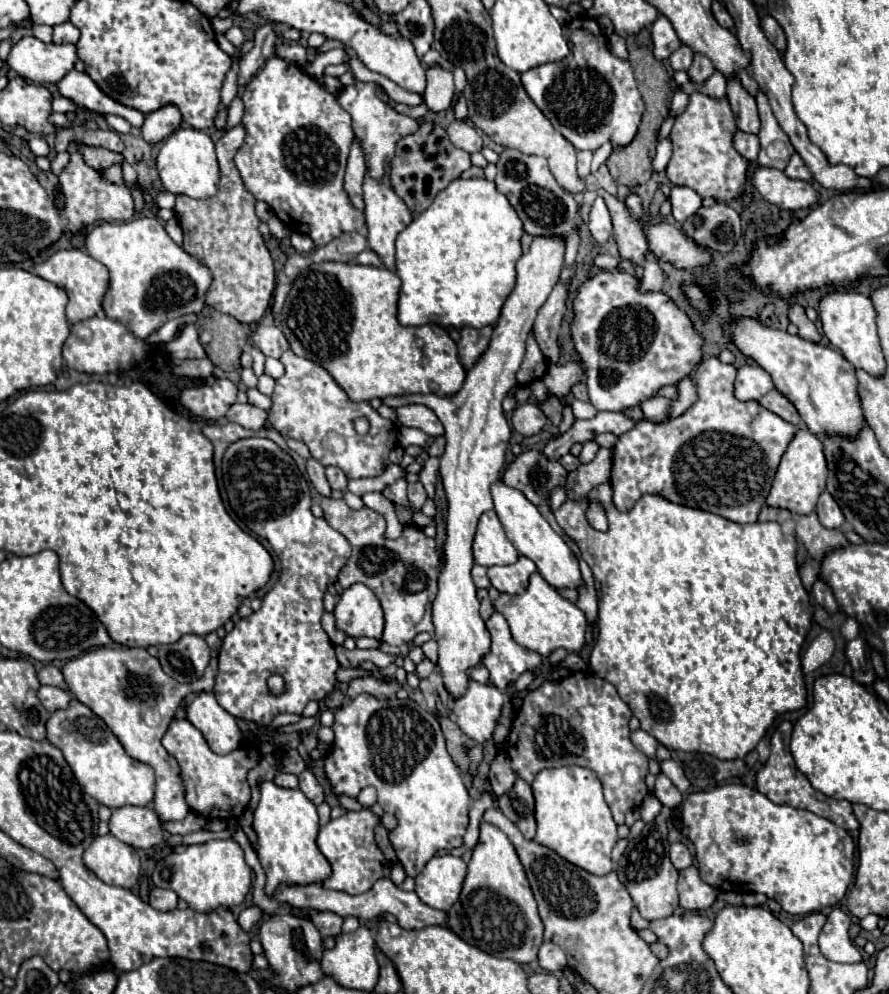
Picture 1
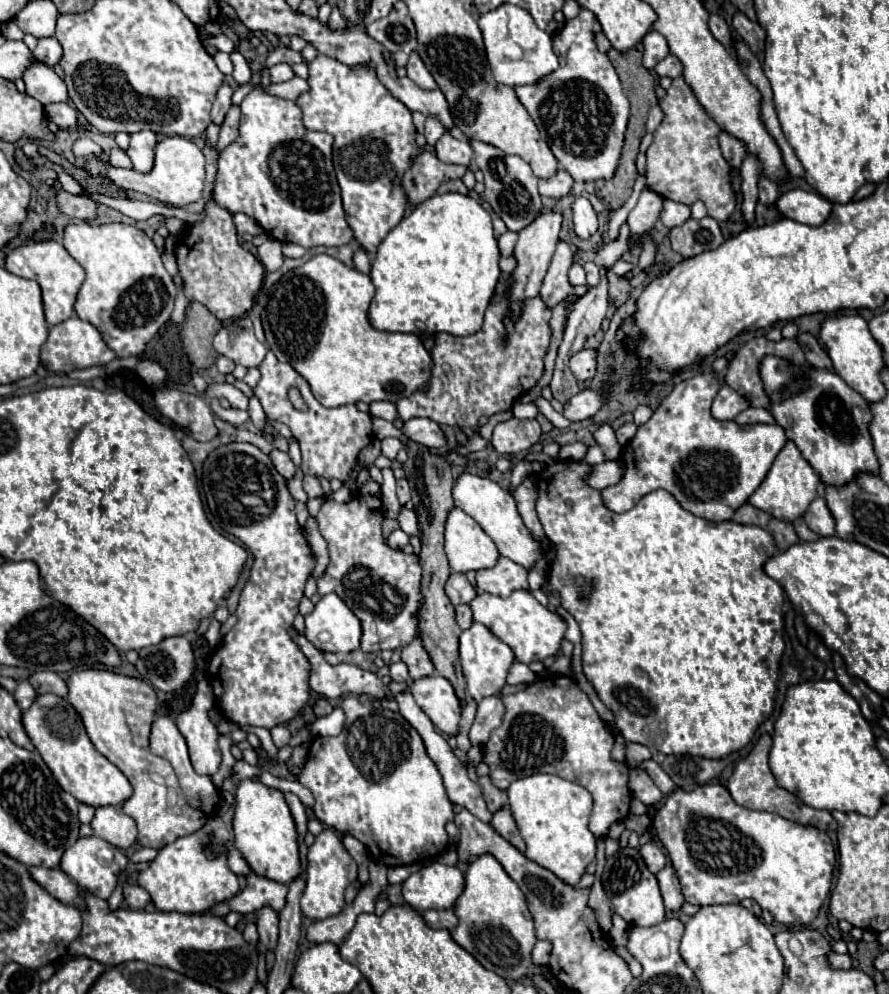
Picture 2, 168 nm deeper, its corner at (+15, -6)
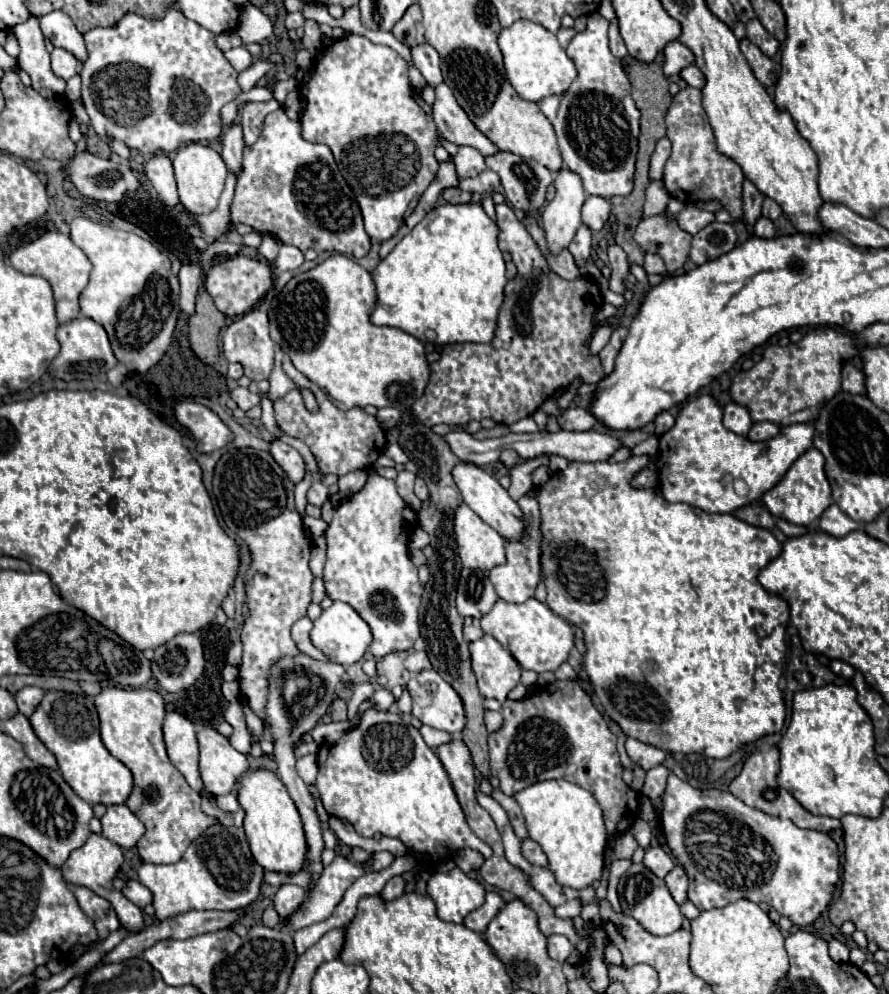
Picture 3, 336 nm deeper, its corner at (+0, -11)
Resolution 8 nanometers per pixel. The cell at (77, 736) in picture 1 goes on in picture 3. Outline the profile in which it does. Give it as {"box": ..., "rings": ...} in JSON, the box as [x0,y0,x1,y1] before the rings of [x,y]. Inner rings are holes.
{"box":[30,691,134,805],"rings":[[[46,691],[40,707],[36,707],[36,711],[30,715],[30,725],[36,731],[38,739],[54,753],[60,773],[78,797],[82,797],[90,805],[126,803],[134,787],[132,773],[104,747],[100,739],[98,713],[90,697],[66,691]]]}

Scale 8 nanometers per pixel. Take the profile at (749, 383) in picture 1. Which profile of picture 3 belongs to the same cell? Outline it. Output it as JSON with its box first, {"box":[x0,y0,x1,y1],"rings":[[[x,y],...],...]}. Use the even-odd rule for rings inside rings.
{"box":[724,403,752,437],"rings":[[[728,403],[724,407],[724,427],[734,431],[736,435],[742,435],[746,437],[746,433],[750,431],[752,427],[752,419],[748,415],[748,411],[742,407],[742,405],[736,405],[736,403]]]}

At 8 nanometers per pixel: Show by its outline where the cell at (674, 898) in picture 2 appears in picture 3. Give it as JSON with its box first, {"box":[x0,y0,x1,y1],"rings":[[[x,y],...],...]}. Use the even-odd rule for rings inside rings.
{"box":[664,865,688,903],"rings":[[[676,865],[676,867],[664,877],[664,881],[666,881],[666,885],[668,885],[668,889],[670,889],[670,893],[672,893],[672,897],[674,897],[676,903],[686,901],[688,875],[686,875],[686,871],[682,869],[682,865]]]}

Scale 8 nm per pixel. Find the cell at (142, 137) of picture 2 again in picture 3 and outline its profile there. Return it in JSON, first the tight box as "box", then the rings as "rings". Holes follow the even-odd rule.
{"box":[144,153,180,207],"rings":[[[164,153],[154,155],[144,165],[144,171],[146,171],[146,177],[152,183],[154,191],[158,193],[158,199],[162,203],[166,203],[168,207],[176,207],[180,203],[180,199],[178,199],[178,191],[176,191],[172,161]]]}

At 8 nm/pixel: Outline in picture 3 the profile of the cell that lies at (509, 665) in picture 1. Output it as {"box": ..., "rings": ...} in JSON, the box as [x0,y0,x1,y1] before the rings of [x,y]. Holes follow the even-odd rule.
{"box":[470,635,522,701],"rings":[[[490,635],[470,643],[470,655],[480,693],[506,701],[506,695],[518,685],[522,673],[516,659]]]}

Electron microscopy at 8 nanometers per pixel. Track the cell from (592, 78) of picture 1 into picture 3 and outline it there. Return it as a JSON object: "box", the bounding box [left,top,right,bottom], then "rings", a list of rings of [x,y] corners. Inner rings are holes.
{"box":[538,13,640,199],"rings":[[[600,13],[588,15],[586,31],[576,33],[576,37],[566,47],[566,55],[570,59],[580,59],[580,73],[576,81],[566,93],[546,97],[538,103],[540,111],[546,115],[546,119],[552,123],[556,131],[564,165],[582,177],[584,189],[590,195],[600,195],[604,199],[610,199],[616,195],[630,195],[632,177],[634,177],[634,161],[636,161],[636,151],[638,151],[640,111],[636,109],[630,97],[630,83],[622,71],[620,59],[616,59],[608,49],[608,21]]]}

